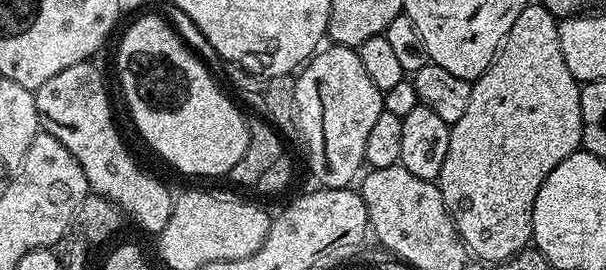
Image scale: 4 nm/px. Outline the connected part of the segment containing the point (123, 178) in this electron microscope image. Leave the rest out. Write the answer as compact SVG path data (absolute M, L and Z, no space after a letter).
M79 61L66 71L58 71L35 91L36 106L40 112L43 132L54 135L82 167L89 190L97 197L112 201L125 218L137 221L146 232L159 235L170 221L174 193L156 177L140 169L124 146L116 121L112 118L112 105L108 102L108 89L98 70L88 61Z

